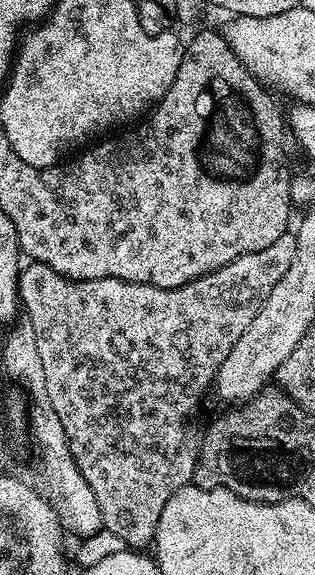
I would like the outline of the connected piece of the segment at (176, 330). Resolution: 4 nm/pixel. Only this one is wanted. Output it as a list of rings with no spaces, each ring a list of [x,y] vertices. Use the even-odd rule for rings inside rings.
[[[288,230],[273,242],[273,246],[265,246],[265,250],[257,250],[249,254],[241,254],[233,262],[221,266],[216,272],[210,272],[204,276],[199,276],[193,282],[185,286],[176,288],[158,288],[148,284],[134,284],[124,280],[114,280],[105,278],[104,280],[71,280],[67,276],[57,274],[44,264],[28,263],[19,274],[19,302],[22,311],[25,313],[26,323],[31,325],[33,336],[36,338],[38,357],[41,358],[42,369],[44,371],[44,382],[42,391],[47,396],[53,406],[54,413],[60,418],[64,426],[65,436],[68,439],[69,450],[75,459],[77,470],[89,484],[89,489],[93,490],[94,497],[101,508],[101,518],[103,527],[118,538],[124,540],[127,546],[135,550],[143,550],[154,541],[157,522],[161,522],[161,510],[165,510],[165,502],[177,494],[195,478],[195,463],[199,457],[199,440],[197,432],[191,429],[191,415],[199,408],[199,403],[203,400],[203,395],[214,385],[215,375],[218,368],[228,357],[229,352],[236,345],[237,340],[245,330],[249,330],[250,322],[257,317],[257,312],[261,310],[265,302],[280,281],[289,264],[295,260],[295,251],[297,242],[295,241],[295,232]]]

